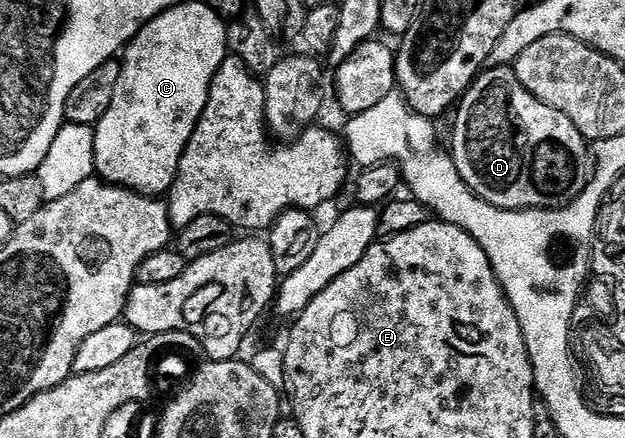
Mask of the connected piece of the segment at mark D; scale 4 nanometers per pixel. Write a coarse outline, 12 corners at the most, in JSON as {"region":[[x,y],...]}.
{"region":[[513,65],[457,103],[452,157],[505,210],[580,197],[596,158]]}

